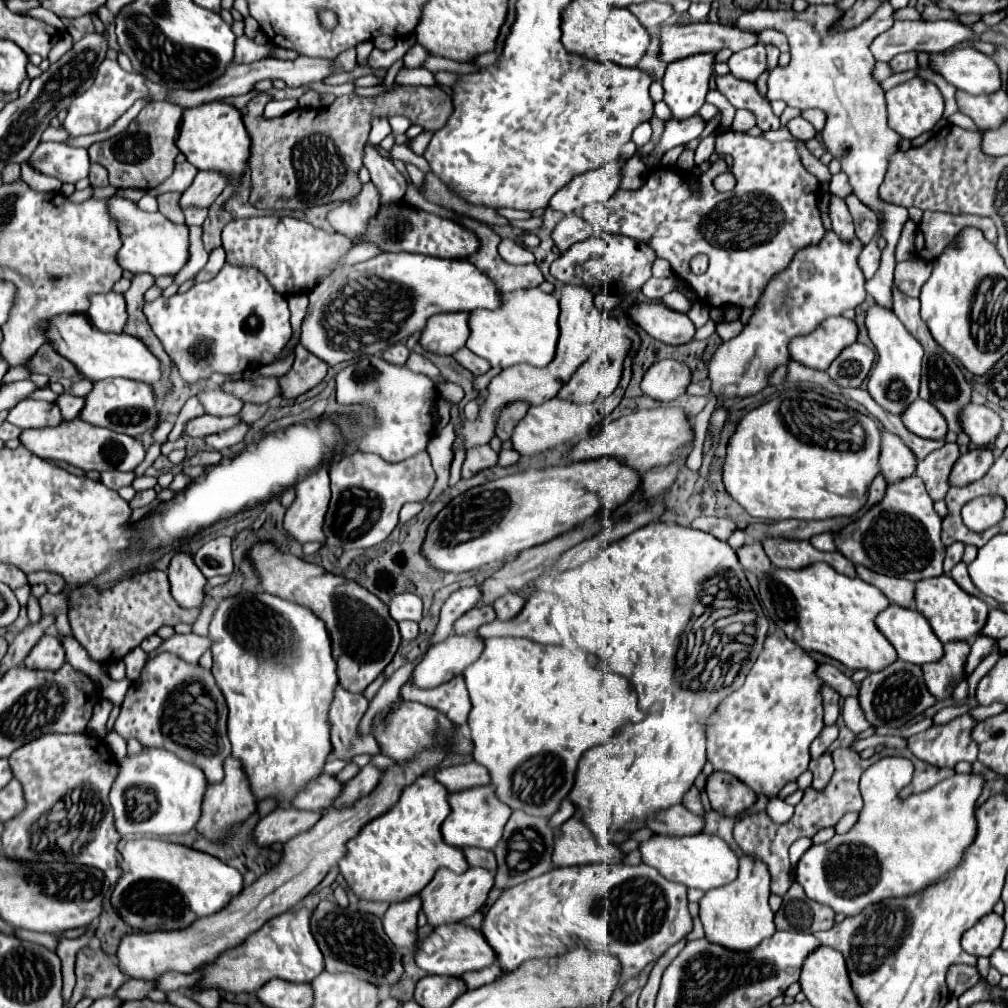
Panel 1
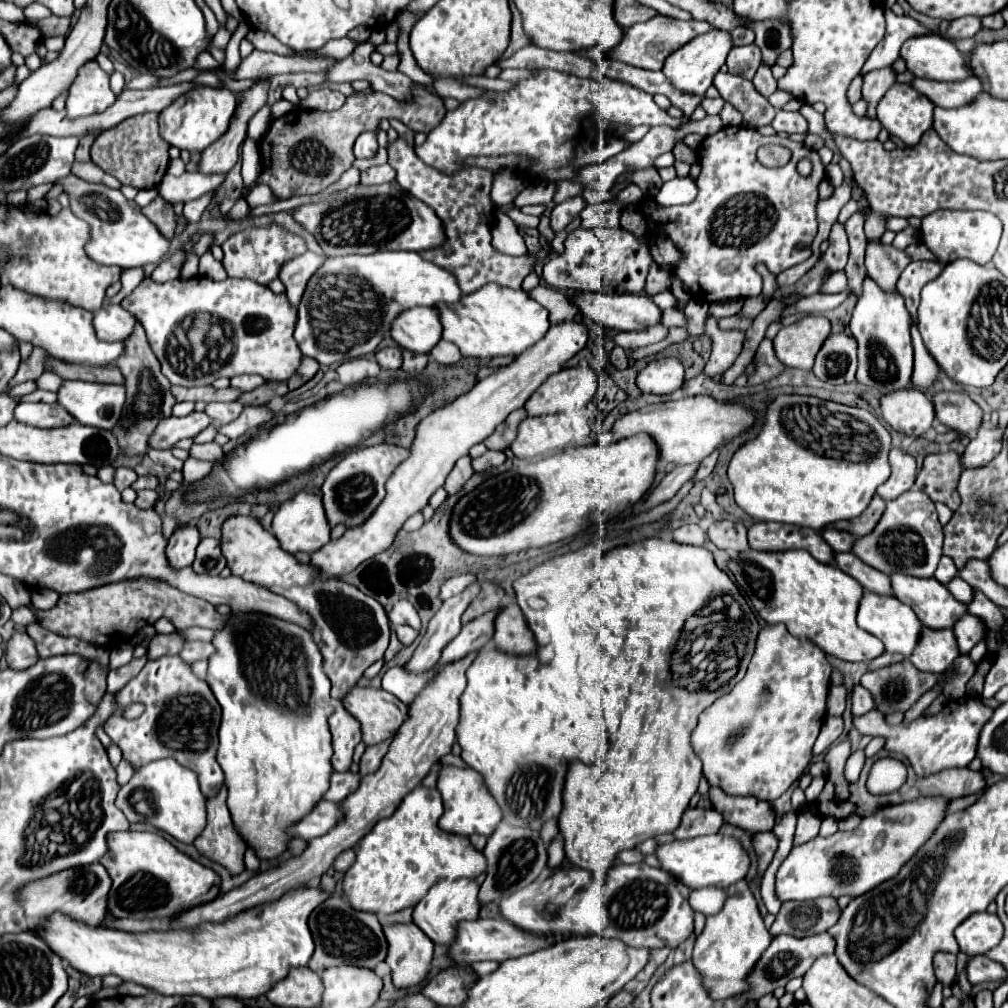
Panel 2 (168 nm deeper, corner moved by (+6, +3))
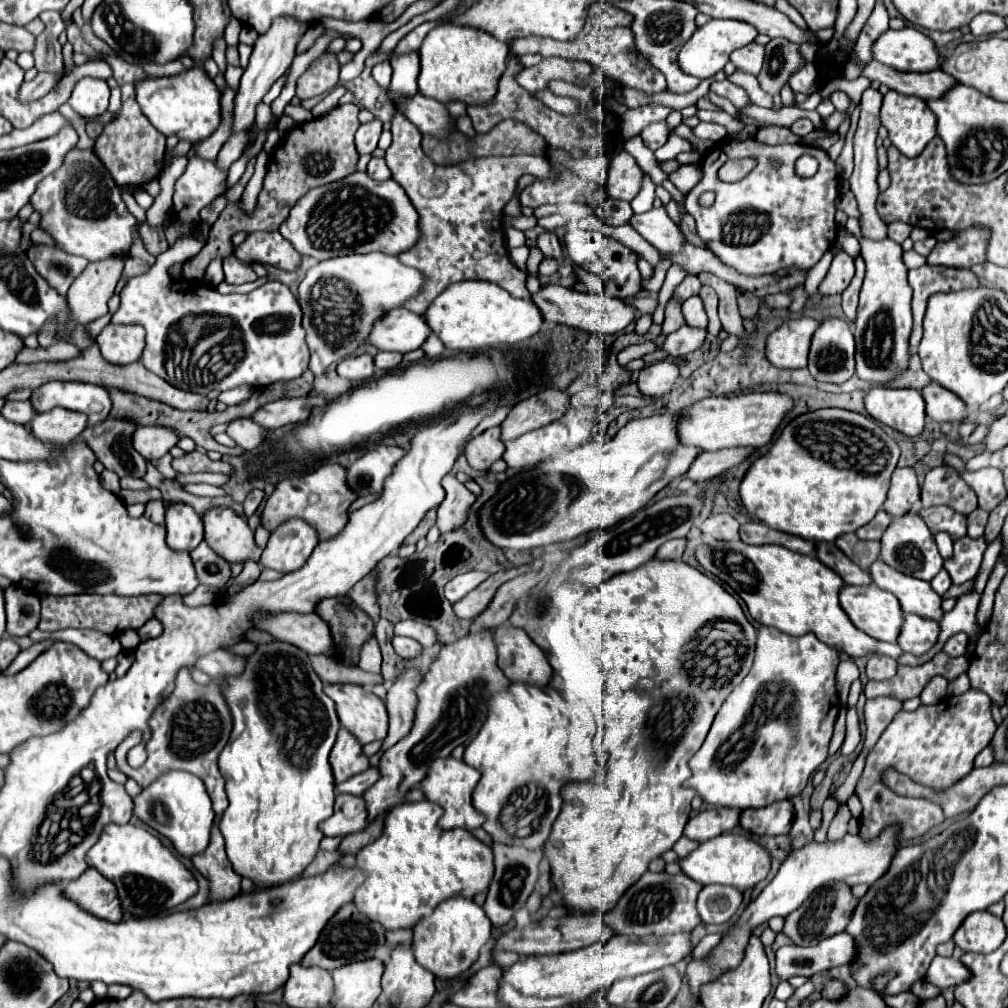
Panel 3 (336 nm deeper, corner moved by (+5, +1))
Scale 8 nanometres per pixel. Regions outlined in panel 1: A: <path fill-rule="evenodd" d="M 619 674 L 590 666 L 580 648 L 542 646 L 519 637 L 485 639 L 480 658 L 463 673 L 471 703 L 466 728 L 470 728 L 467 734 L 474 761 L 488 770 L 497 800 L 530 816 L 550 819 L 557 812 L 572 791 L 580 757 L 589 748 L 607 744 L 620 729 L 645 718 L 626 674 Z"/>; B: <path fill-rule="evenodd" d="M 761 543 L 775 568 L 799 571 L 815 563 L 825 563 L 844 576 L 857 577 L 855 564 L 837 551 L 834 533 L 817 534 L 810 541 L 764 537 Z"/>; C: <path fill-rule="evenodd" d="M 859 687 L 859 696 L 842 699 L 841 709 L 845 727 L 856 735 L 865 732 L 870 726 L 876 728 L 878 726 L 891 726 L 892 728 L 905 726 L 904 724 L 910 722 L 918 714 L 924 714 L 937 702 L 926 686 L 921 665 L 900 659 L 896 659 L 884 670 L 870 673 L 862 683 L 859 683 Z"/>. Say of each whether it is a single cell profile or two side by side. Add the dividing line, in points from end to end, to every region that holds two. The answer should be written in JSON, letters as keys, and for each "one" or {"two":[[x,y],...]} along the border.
{"A":"one","B":{"two":[[810,541],[814,547],[820,550],[836,551]]},"C":{"two":[[858,697],[859,706],[865,715],[865,719],[871,725]]}}

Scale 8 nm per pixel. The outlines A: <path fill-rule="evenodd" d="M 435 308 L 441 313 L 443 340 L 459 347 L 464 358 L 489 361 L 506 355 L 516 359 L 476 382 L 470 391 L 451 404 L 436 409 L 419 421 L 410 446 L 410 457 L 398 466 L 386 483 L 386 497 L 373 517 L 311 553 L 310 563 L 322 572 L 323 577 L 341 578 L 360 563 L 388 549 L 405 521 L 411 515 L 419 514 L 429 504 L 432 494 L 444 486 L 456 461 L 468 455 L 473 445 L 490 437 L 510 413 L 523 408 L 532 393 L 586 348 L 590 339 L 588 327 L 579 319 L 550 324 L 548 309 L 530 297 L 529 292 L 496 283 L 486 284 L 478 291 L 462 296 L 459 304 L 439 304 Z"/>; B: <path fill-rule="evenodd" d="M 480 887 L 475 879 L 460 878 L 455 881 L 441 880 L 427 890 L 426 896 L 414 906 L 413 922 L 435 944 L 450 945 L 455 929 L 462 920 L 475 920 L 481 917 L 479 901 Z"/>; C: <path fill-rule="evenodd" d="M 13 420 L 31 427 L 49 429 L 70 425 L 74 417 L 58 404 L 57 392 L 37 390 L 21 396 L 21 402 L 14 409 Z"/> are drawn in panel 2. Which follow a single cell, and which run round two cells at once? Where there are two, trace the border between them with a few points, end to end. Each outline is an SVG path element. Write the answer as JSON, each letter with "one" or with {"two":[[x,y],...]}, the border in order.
{"A":{"two":[[551,324],[536,343],[516,358]]},"B":"one","C":{"two":[[21,402],[39,401],[57,402]]}}

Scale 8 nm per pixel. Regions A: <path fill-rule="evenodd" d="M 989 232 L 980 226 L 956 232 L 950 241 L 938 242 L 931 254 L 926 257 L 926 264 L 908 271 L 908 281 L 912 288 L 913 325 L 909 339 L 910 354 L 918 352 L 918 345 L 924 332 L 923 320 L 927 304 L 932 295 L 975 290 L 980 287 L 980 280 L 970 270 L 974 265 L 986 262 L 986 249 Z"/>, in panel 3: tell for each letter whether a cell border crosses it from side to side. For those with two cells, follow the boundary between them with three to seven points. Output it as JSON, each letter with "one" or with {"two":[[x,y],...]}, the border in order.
{"A":{"two":[[926,264],[966,268],[969,270]]}}

